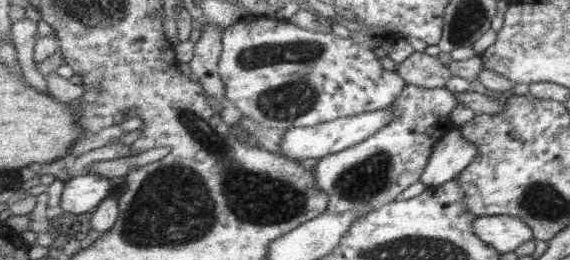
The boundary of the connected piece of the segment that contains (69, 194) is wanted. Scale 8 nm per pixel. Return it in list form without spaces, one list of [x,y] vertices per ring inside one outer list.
[[[93,174],[71,177],[63,183],[58,205],[62,212],[71,214],[92,212],[113,187],[109,178]]]

